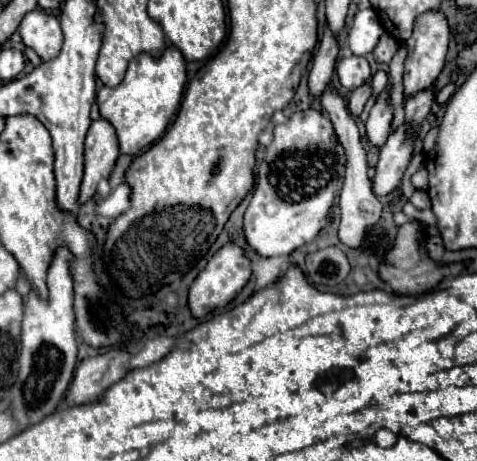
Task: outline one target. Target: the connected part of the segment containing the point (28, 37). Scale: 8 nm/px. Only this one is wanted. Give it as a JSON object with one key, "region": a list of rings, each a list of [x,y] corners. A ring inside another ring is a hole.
{"region":[[[32,10],[22,18],[18,32],[22,36],[22,42],[34,48],[44,62],[56,58],[62,48],[62,30],[56,14]]]}

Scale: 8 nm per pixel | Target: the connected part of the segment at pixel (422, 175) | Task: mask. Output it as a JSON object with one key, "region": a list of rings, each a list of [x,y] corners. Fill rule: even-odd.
{"region":[[[420,168],[420,170],[412,176],[412,186],[414,186],[416,190],[420,190],[420,192],[426,192],[426,188],[428,188],[428,172],[426,172],[426,168]]]}

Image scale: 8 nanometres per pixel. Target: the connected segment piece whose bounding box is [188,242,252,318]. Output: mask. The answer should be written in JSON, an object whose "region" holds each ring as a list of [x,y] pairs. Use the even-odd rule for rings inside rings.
{"region":[[[228,242],[224,244],[206,264],[206,268],[198,274],[198,278],[192,282],[190,286],[190,294],[188,294],[188,306],[192,316],[200,318],[206,316],[210,312],[214,312],[216,308],[224,308],[228,302],[232,302],[236,298],[236,294],[240,294],[240,290],[246,286],[246,282],[250,280],[252,274],[252,262],[246,258],[244,250],[234,244]],[[250,268],[250,270],[248,270]]]}

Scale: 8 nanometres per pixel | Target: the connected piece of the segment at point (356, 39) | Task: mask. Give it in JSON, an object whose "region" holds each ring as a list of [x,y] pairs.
{"region":[[[372,8],[360,10],[354,16],[354,24],[348,34],[348,46],[356,56],[366,56],[376,48],[382,34],[384,34],[384,28],[376,10]]]}

